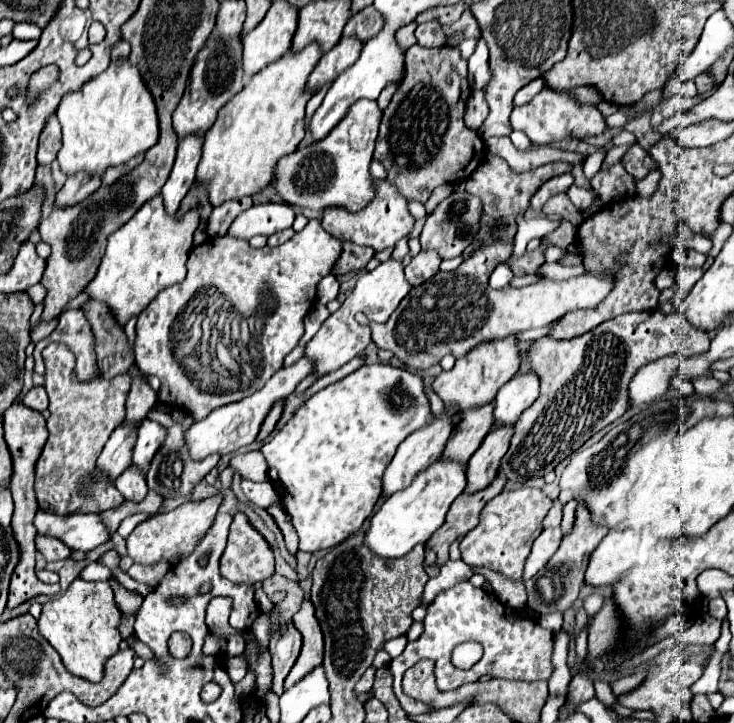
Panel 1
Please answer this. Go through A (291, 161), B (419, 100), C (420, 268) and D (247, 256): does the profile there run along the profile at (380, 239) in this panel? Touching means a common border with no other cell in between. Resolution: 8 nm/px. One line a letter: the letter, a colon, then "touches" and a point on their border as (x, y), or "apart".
A: touches (356, 211)
B: touches (397, 188)
C: apart
D: touches (329, 233)

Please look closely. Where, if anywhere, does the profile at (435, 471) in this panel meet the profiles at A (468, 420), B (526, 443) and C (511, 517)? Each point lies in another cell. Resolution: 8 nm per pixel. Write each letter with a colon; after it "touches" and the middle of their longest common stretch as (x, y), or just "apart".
A: touches (454, 459)
B: apart
C: apart

